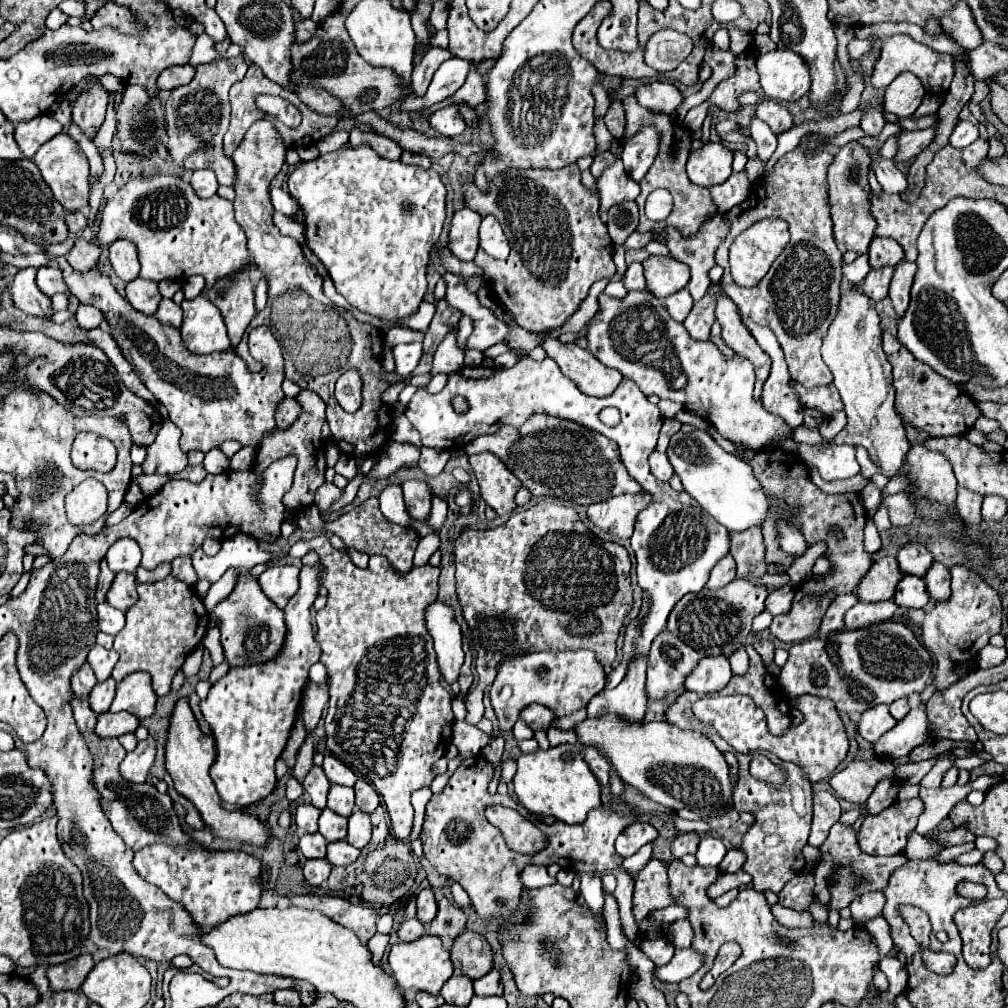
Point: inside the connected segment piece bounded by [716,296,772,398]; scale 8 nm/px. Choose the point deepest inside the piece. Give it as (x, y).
(735, 335)

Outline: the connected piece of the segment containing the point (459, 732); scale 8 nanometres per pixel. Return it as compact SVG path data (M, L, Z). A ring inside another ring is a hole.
M456 722L454 724L454 734L452 734L452 742L456 744L456 748L460 750L460 758L472 758L480 752L480 748L484 744L488 744L492 738L486 736L484 732L480 732L474 726L468 726L466 722Z

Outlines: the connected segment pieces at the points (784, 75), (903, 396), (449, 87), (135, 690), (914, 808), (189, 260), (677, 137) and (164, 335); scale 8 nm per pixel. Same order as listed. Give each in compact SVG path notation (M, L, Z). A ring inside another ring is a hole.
M774 50L758 56L760 86L768 98L798 100L810 90L806 62L790 50Z
M888 332L882 336L884 352L888 362L894 368L894 388L896 388L896 410L904 418L904 422L914 424L920 430L926 430L932 436L960 436L966 434L974 422L982 416L976 402L964 394L960 388L950 384L950 380L934 374L930 366L922 362L914 362L914 356Z
M450 58L446 60L438 72L434 74L430 86L428 86L428 92L422 96L422 98L416 98L416 96L410 96L408 100L404 100L400 104L400 110L402 112L416 112L416 110L424 110L432 104L438 104L442 102L444 98L452 96L466 80L468 76L468 70L470 70L472 62L464 60L464 58Z
M134 672L118 682L116 698L110 706L110 712L130 712L134 716L148 718L154 714L156 694L152 690L152 678L146 672Z
M912 798L896 802L876 816L866 816L858 834L860 850L874 856L904 852L908 832L916 828L916 820L922 810L924 804L920 798Z
M156 174L150 178L138 176L130 180L124 188L120 188L112 200L106 202L102 212L102 222L100 222L98 234L94 236L94 242L112 244L118 238L126 238L136 244L140 262L139 276L156 280L156 282L166 278L176 280L176 270L182 270L182 278L188 278L192 274L202 274L206 278L206 288L210 288L218 278L240 270L250 260L246 234L242 226L234 220L232 202L220 198L218 194L208 200L202 200L194 194L188 182L170 174Z
M634 96L624 98L622 104L624 104L624 110L626 110L626 120L628 120L628 124L626 124L626 138L632 136L632 134L636 134L644 124L656 124L656 128L660 130L660 136L662 136L660 152L658 152L658 156L656 156L656 160L654 160L654 164L652 164L652 170L648 170L646 176L642 178L642 182L640 182L642 192L640 192L640 196L636 198L636 202L638 202L638 206L640 206L640 210L642 210L642 214L640 214L640 224L638 224L638 232L650 232L650 230L660 230L660 228L666 228L666 226L676 226L676 228L682 232L684 238L694 236L694 234L698 232L698 228L706 222L706 214L714 212L716 206L712 204L712 198L710 198L708 190L702 188L702 186L690 184L690 180L688 180L688 176L686 176L686 158L688 158L688 152L690 152L690 144L692 144L690 132L688 132L686 128L682 128L682 126L672 124L668 116L658 116L658 114L648 112L646 108L638 106L638 102L636 102ZM656 188L668 190L668 192L672 194L672 200L674 200L672 212L670 212L668 218L662 220L662 222L652 222L652 220L648 220L646 214L644 214L644 202L646 202L648 194L650 194L652 190L656 190Z
M44 250L44 254L48 256L48 266L60 268L62 270L62 278L66 282L66 288L70 294L74 294L82 304L94 304L94 308L102 310L104 320L110 324L110 334L116 340L118 348L122 350L124 358L134 366L136 374L140 376L140 380L144 382L144 386L154 394L154 398L168 410L170 420L182 430L182 438L180 438L180 448L184 452L190 450L202 450L208 452L212 448L218 448L222 442L226 440L238 440L242 446L252 446L258 448L260 440L264 438L264 434L272 432L272 428L276 426L274 422L274 410L276 404L282 402L284 392L282 392L282 380L284 380L284 358L282 358L282 348L278 344L278 340L274 338L272 330L266 326L258 326L250 332L250 346L252 346L252 356L258 358L262 362L262 370L252 374L246 368L246 362L242 358L238 358L234 352L214 352L208 356L200 356L194 354L190 350L186 350L182 336L180 336L180 328L174 326L166 326L162 322L156 320L156 316L148 316L142 314L138 310L134 310L112 286L110 278L106 274L102 274L98 268L90 270L90 274L78 274L64 256L54 256L50 252Z

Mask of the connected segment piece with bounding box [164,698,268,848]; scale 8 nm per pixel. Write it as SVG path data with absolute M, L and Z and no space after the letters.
M180 698L174 704L174 710L170 714L170 728L168 728L168 740L166 740L166 760L164 766L168 770L168 774L174 780L174 788L186 796L202 814L204 824L220 838L236 838L242 842L248 842L256 848L266 846L268 842L268 830L266 826L248 812L228 812L220 806L220 798L216 794L214 782L208 774L212 762L216 758L216 746L214 746L214 738L208 738L200 732L198 722L188 706L186 698Z

